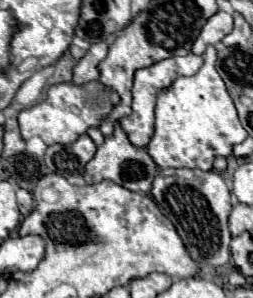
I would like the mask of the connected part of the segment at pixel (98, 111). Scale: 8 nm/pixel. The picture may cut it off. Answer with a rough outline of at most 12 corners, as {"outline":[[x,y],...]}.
{"outline":[[99,81],[53,85],[19,113],[21,137],[73,143],[119,97]]}

